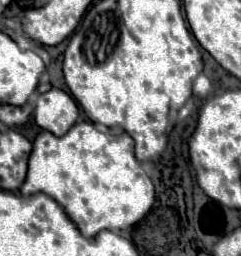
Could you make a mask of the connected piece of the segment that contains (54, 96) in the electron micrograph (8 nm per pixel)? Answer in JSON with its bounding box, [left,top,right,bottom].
[35,88,79,136]

